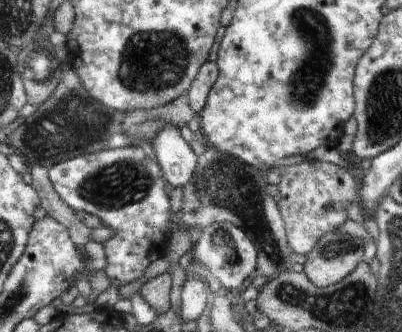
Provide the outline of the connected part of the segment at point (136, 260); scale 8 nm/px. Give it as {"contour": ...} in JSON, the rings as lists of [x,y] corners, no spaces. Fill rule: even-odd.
{"contour":[[[142,147],[107,148],[71,157],[49,167],[48,175],[54,191],[70,209],[96,216],[102,226],[113,231],[113,236],[103,243],[107,261],[104,272],[113,288],[144,279],[148,267],[152,267],[156,259],[168,255],[168,243],[178,226],[177,213],[172,217],[172,193],[168,194],[172,190],[168,191],[163,167],[146,155]]]}

